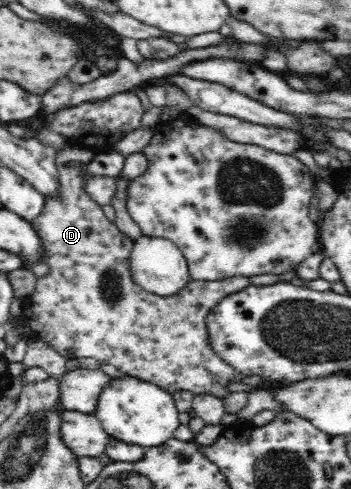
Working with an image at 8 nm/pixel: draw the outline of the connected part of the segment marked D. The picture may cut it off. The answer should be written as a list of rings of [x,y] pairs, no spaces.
[[[68,163],[59,168],[58,177],[58,195],[46,195],[45,204],[43,205],[42,213],[38,218],[31,222],[32,228],[36,231],[41,239],[41,251],[43,262],[49,267],[49,271],[45,276],[37,278],[34,293],[23,304],[22,318],[24,322],[33,330],[33,338],[42,340],[46,344],[52,346],[56,352],[64,356],[64,358],[79,358],[79,357],[94,357],[102,364],[114,365],[118,371],[126,373],[128,376],[134,376],[147,382],[158,384],[162,389],[169,391],[191,391],[198,394],[210,394],[217,398],[225,398],[230,394],[228,383],[233,382],[236,377],[236,370],[230,364],[224,362],[214,348],[210,346],[210,334],[206,328],[206,317],[210,313],[211,307],[214,307],[226,295],[232,295],[238,291],[242,291],[251,285],[249,278],[246,276],[232,276],[218,281],[194,281],[190,279],[187,285],[179,291],[177,295],[171,297],[160,297],[152,293],[148,293],[138,286],[132,277],[130,271],[130,252],[133,248],[134,240],[126,236],[122,231],[119,231],[115,221],[109,221],[104,215],[102,206],[98,202],[94,202],[86,190],[85,181],[86,171],[80,163]]]

